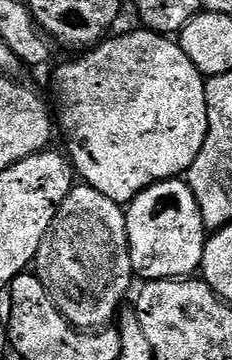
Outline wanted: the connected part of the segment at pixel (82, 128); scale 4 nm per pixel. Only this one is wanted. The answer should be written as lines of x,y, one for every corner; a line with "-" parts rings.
142,31
142,32
143,32
143,33
127,33
127,34
125,34
125,35
124,35
124,37
115,37
115,38
113,38
113,37
114,37
114,36
112,36
112,37
111,37
111,38
110,38
110,39
107,39
107,40
104,40
104,41
103,41
103,42
102,42
102,43
100,43
100,44
98,44
98,45
96,45
96,46
94,46
94,48
92,48
92,49
91,49
91,50
90,50
90,51
87,51
87,52
84,52
84,53
83,53
83,54
82,54
82,55
79,55
79,56
83,56
83,55
84,55
84,57
79,57
79,58
77,58
77,59
76,59
76,61
67,61
67,62
65,62
65,63
64,63
64,65
63,65
63,66
61,66
61,67
60,67
60,69
59,69
59,70
57,70
57,71
56,71
56,73
55,73
55,74
53,74
53,75
52,75
52,77
51,77
51,93
52,93
52,95
53,95
53,96
55,96
55,105
54,105
54,101
53,101
53,113
54,113
54,116
55,116
55,117
56,117
56,118
57,118
57,129
58,129
58,132
59,132
59,129
60,129
60,131
61,131
61,132
63,132
63,141
64,141
64,143
65,143
65,144
67,144
67,149
66,149
66,148
65,148
65,153
66,153
66,156
67,156
67,157
68,157
68,158
69,158
69,160
70,160
70,162
71,162
71,164
72,164
72,166
73,166
73,169
74,169
74,172
75,172
75,173
76,173
76,174
78,174
78,176
79,176
79,173
80,173
80,175
81,175
81,176
83,176
83,177
80,177
80,178
81,178
81,181
82,181
82,184
84,184
84,185
88,185
88,186
89,186
89,187
93,187
93,188
94,188
94,189
96,189
96,190
97,190
97,191
101,191
101,195
109,195
109,199
113,199
113,200
114,200
114,201
115,201
115,202
117,202
117,203
118,203
118,204
119,204
119,205
121,205
121,206
126,206
126,205
127,205
127,204
128,204
128,203
130,203
130,202
131,202
131,200
132,200
132,199
133,199
133,198
134,198
134,197
136,197
136,196
137,196
137,195
138,195
138,194
139,194
139,193
140,193
140,192
141,192
141,191
145,191
145,190
146,190
146,189
147,189
147,188
148,188
148,187
149,187
149,186
150,186
150,185
155,185
155,184
157,184
157,182
158,182
158,181
170,181
170,180
172,180
172,179
179,179
179,178
182,178
182,177
183,177
183,176
184,176
184,174
186,174
186,171
187,171
187,168
188,168
188,167
190,167
190,165
191,165
191,164
192,164
192,163
193,163
193,159
197,159
197,155
201,155
201,147
202,147
202,146
203,146
203,144
204,144
204,143
205,143
205,135
206,135
206,134
207,134
207,128
208,128
208,127
209,127
209,119
208,119
208,118
207,118
207,104
206,104
206,103
205,103
205,78
204,78
204,76
203,76
203,74
202,74
202,73
199,73
199,72
198,72
198,71
197,71
197,67
193,67
193,63
189,63
189,55
185,55
185,51
181,51
181,47
180,47
180,46
179,46
179,44
177,44
177,43
176,43
176,42
175,42
175,41
174,41
174,40
172,40
172,38
171,38
171,37
170,37
170,36
167,36
167,35
164,35
164,34
162,34
162,33
153,33
153,32
150,32
150,31

